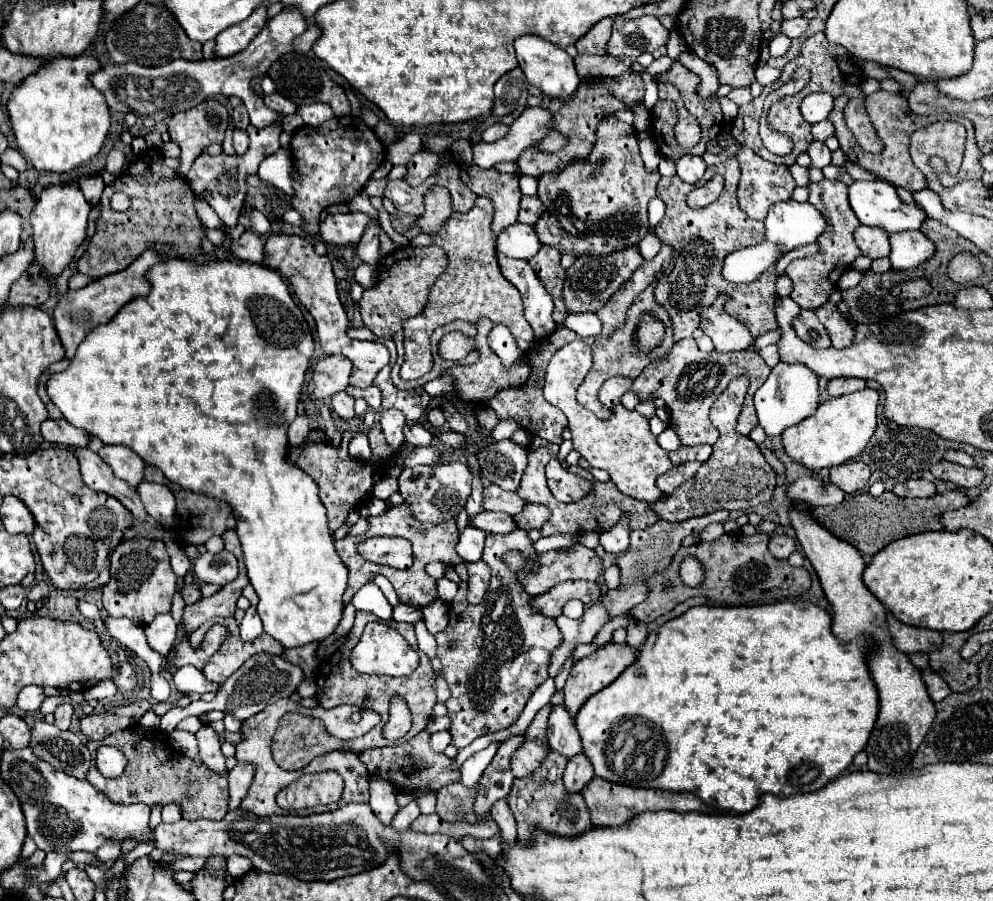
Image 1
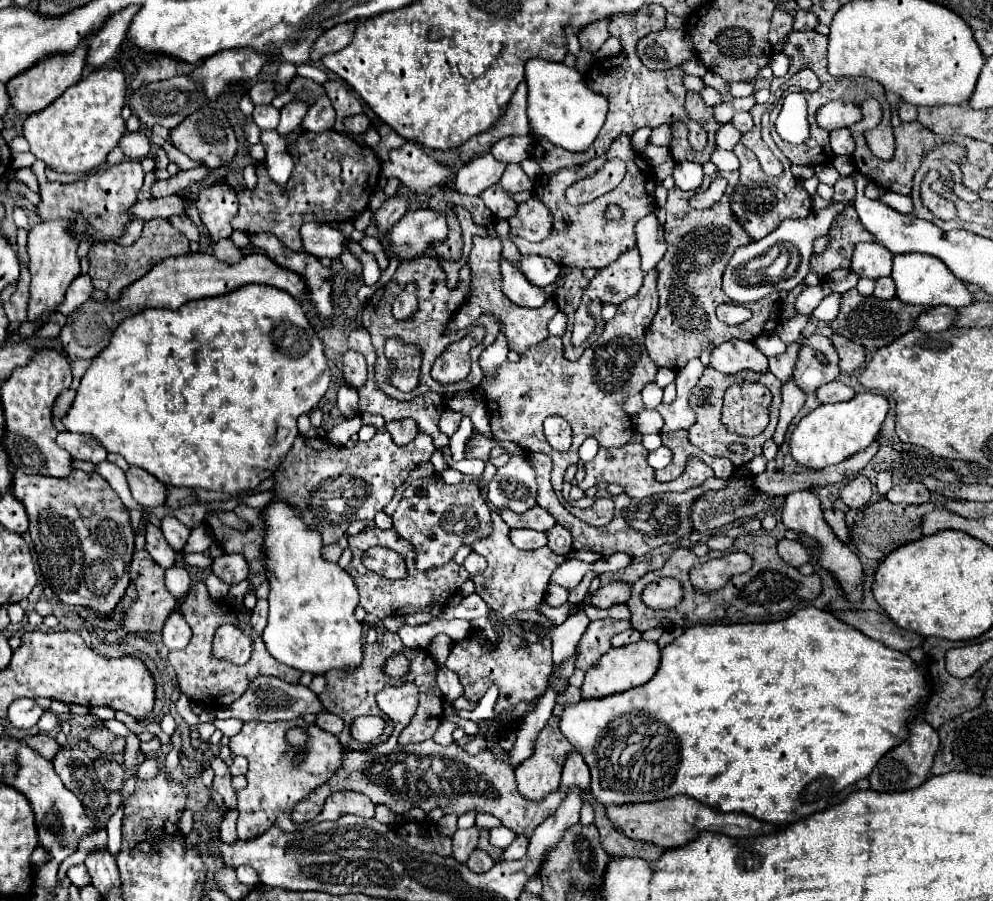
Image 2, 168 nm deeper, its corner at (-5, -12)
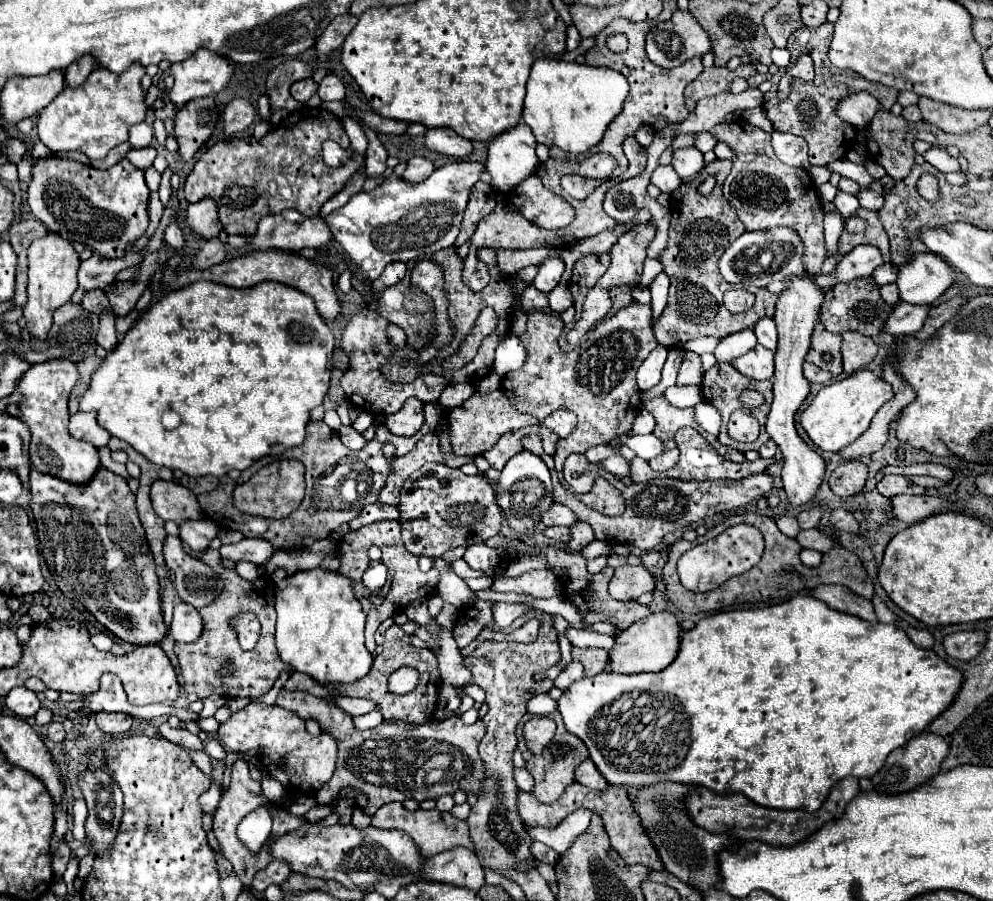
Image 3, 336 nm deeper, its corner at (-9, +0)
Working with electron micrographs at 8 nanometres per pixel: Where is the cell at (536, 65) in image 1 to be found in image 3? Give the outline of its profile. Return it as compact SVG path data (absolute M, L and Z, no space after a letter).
M542 57L542 59L534 61L532 71L530 71L530 79L526 85L522 121L532 129L538 143L544 143L548 147L556 145L568 153L578 155L578 153L584 153L586 149L590 149L592 145L596 145L600 141L600 137L608 129L608 123L612 121L612 117L616 117L620 113L626 95L628 95L628 81L618 71Z

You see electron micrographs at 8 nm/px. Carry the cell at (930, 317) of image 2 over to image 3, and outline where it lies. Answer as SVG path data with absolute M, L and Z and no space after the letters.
M898 303L892 311L892 317L886 321L884 331L890 335L914 335L924 327L924 319L928 317L932 305L908 305Z

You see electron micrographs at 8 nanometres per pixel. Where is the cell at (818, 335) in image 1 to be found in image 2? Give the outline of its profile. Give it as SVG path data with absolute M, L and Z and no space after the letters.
M810 335L802 341L796 369L792 373L796 385L804 393L816 391L820 385L834 381L840 375L838 353L830 337Z

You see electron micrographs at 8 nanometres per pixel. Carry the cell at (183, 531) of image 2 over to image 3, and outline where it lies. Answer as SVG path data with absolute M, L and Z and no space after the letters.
M188 519L180 523L180 539L192 547L192 551L204 551L210 543L210 539L216 537L218 525L214 521L204 521L204 519Z

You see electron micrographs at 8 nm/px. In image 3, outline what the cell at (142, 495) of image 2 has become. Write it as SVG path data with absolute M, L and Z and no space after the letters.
M154 481L154 485L150 487L150 497L156 515L164 521L174 521L176 525L180 525L184 519L202 517L196 495L188 487L174 481Z

